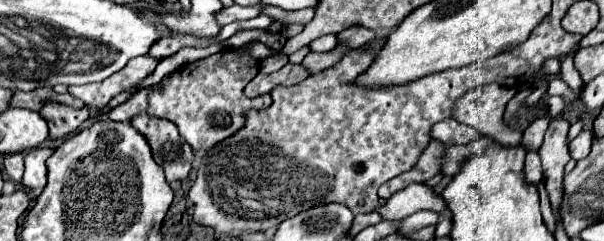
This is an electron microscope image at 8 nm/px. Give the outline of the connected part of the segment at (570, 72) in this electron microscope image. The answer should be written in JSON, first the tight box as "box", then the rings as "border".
{"box":[544,51,583,99],"border":[[[575,51],[567,53],[567,55],[561,59],[561,71],[559,71],[559,75],[549,75],[546,76],[544,80],[549,83],[549,81],[553,79],[562,79],[575,91],[575,95],[577,95],[577,99],[579,99],[581,89],[583,89],[583,81],[581,81],[581,77],[579,77],[579,72],[573,66],[573,53],[575,53]]]}

